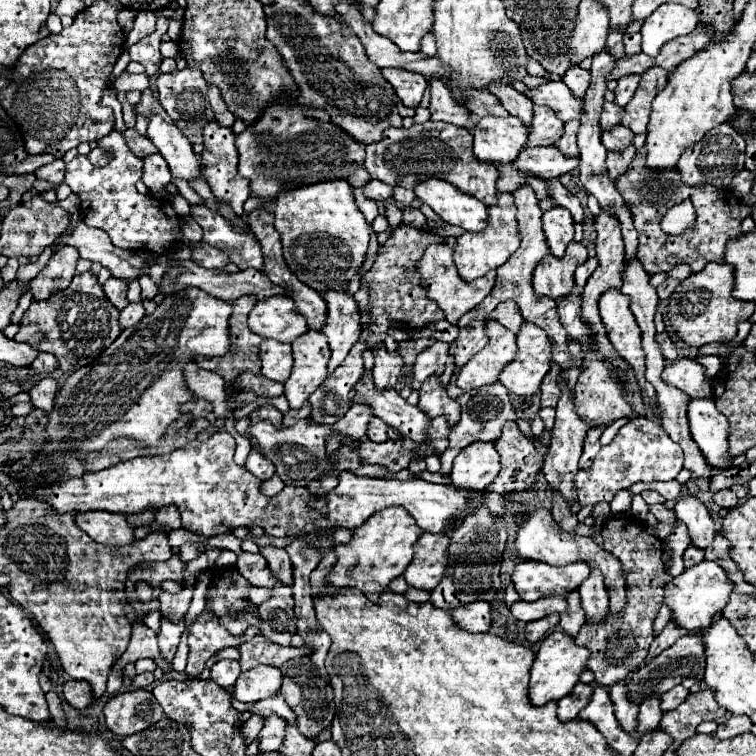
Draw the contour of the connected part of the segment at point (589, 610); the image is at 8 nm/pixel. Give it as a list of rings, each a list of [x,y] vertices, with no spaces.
[[[590,574],[588,580],[578,588],[582,596],[582,608],[586,612],[588,624],[600,624],[608,616],[608,598],[606,588],[602,586],[602,574]]]

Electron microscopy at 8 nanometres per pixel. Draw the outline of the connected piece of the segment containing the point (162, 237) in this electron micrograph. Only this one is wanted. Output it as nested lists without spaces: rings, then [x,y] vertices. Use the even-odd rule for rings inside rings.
[[[112,130],[106,138],[98,142],[98,146],[108,148],[110,162],[102,168],[92,166],[88,156],[76,156],[66,164],[64,182],[72,188],[72,192],[80,198],[80,212],[86,226],[104,230],[114,246],[128,250],[146,250],[154,254],[166,254],[176,242],[182,240],[182,220],[174,212],[172,204],[166,200],[158,200],[154,196],[138,194],[136,182],[142,178],[144,162],[134,156],[122,134]]]

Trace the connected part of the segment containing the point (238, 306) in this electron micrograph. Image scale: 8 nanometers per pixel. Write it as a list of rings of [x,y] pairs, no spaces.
[[[254,294],[242,296],[232,302],[232,316],[230,316],[230,350],[226,356],[220,358],[204,358],[196,356],[194,362],[204,368],[220,374],[228,382],[236,378],[242,370],[254,370],[260,372],[260,362],[258,362],[258,346],[262,338],[254,332],[248,330],[246,318],[248,312],[254,308],[258,300]]]

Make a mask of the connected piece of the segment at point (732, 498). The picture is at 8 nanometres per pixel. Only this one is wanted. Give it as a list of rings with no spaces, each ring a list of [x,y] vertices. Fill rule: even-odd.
[[[720,490],[720,492],[716,492],[714,494],[714,502],[720,506],[720,508],[736,508],[738,504],[740,504],[740,500],[736,498],[736,494],[734,492],[730,492],[730,490]]]

